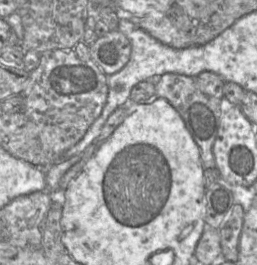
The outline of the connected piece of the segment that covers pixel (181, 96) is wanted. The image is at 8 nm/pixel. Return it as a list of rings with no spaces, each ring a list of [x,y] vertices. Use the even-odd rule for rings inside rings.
[[[165,73],[155,84],[155,95],[167,100],[180,114],[188,131],[200,150],[200,157],[205,169],[216,169],[213,144],[217,137],[220,118],[225,109],[225,101],[203,94],[196,79],[190,76]]]

